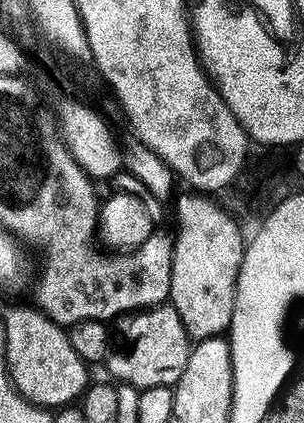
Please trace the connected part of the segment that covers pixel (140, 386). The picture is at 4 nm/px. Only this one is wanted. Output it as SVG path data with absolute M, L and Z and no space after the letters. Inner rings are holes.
M163 304L153 310L127 315L117 326L116 349L106 361L106 369L115 377L112 377L115 381L128 384L139 391L178 385L188 366L192 339L173 306Z

